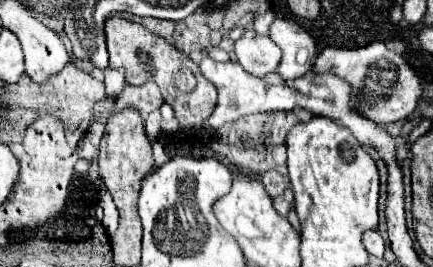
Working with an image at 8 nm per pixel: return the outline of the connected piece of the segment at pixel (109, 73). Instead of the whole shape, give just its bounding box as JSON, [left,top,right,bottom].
[104,68,124,96]

